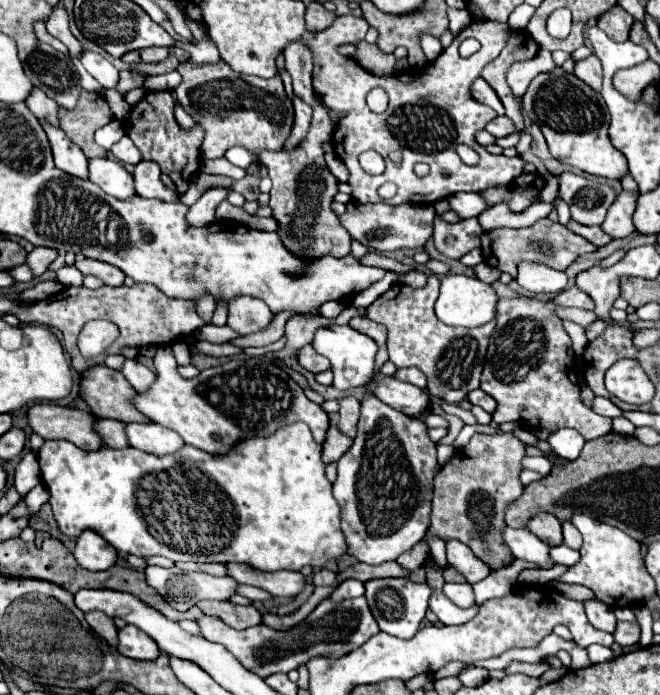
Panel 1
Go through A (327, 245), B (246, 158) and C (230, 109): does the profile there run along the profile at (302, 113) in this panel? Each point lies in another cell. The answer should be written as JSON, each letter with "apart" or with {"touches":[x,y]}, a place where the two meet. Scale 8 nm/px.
{"A":{"touches":[292,149]},"B":"apart","C":{"touches":[292,125]}}

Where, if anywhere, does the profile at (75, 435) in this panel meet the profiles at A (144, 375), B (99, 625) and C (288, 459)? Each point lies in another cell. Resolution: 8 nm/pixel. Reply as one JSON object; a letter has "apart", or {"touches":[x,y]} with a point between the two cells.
{"A":"apart","B":"apart","C":{"touches":[74,444]}}

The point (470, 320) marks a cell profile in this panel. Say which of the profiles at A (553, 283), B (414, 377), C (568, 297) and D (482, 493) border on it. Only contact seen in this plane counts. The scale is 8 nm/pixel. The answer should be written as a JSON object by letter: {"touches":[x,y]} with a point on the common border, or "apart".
{"A":"apart","B":"apart","C":{"touches":[497,309]},"D":"apart"}

